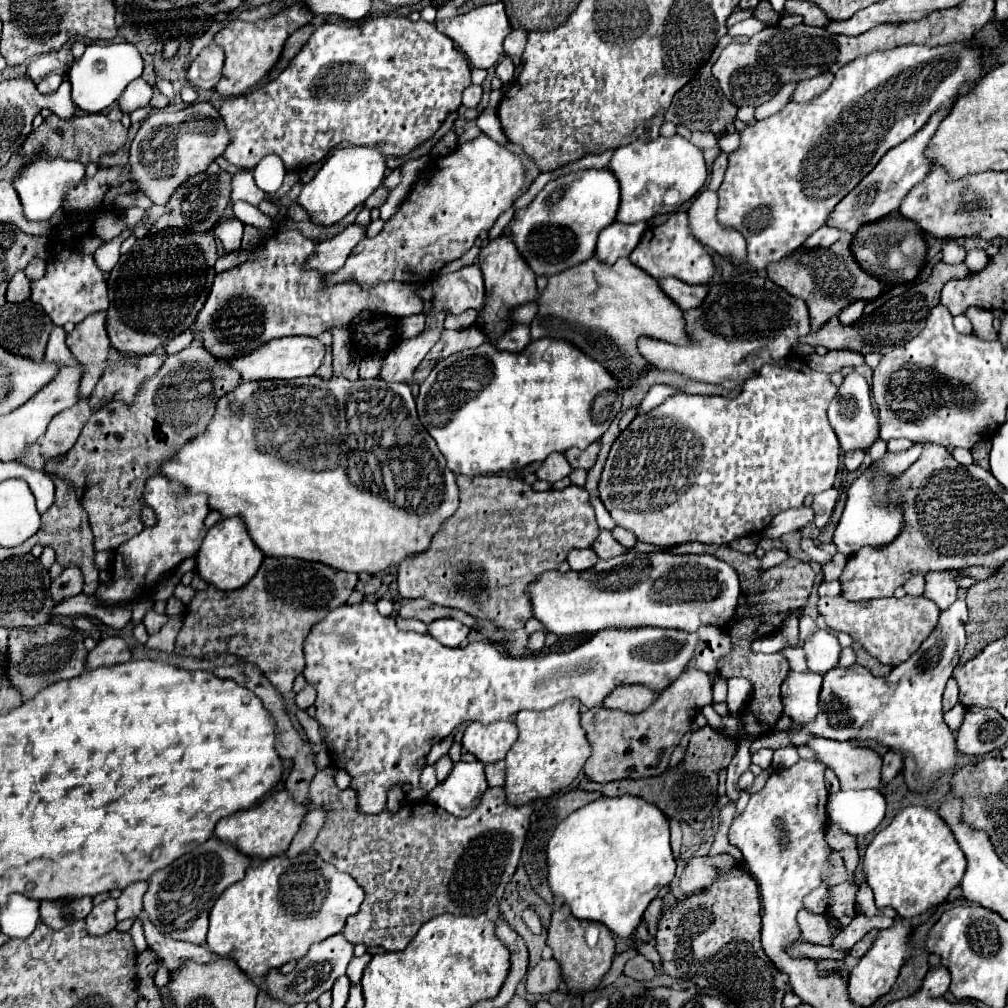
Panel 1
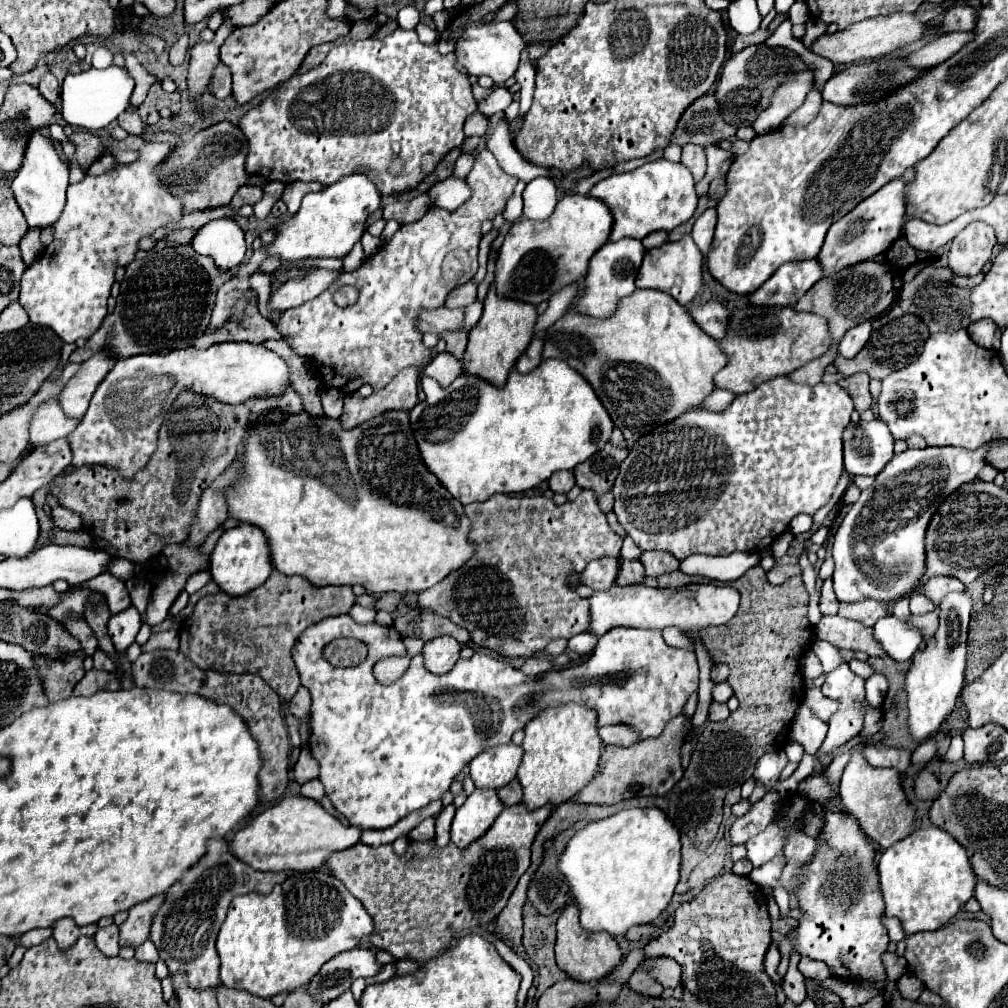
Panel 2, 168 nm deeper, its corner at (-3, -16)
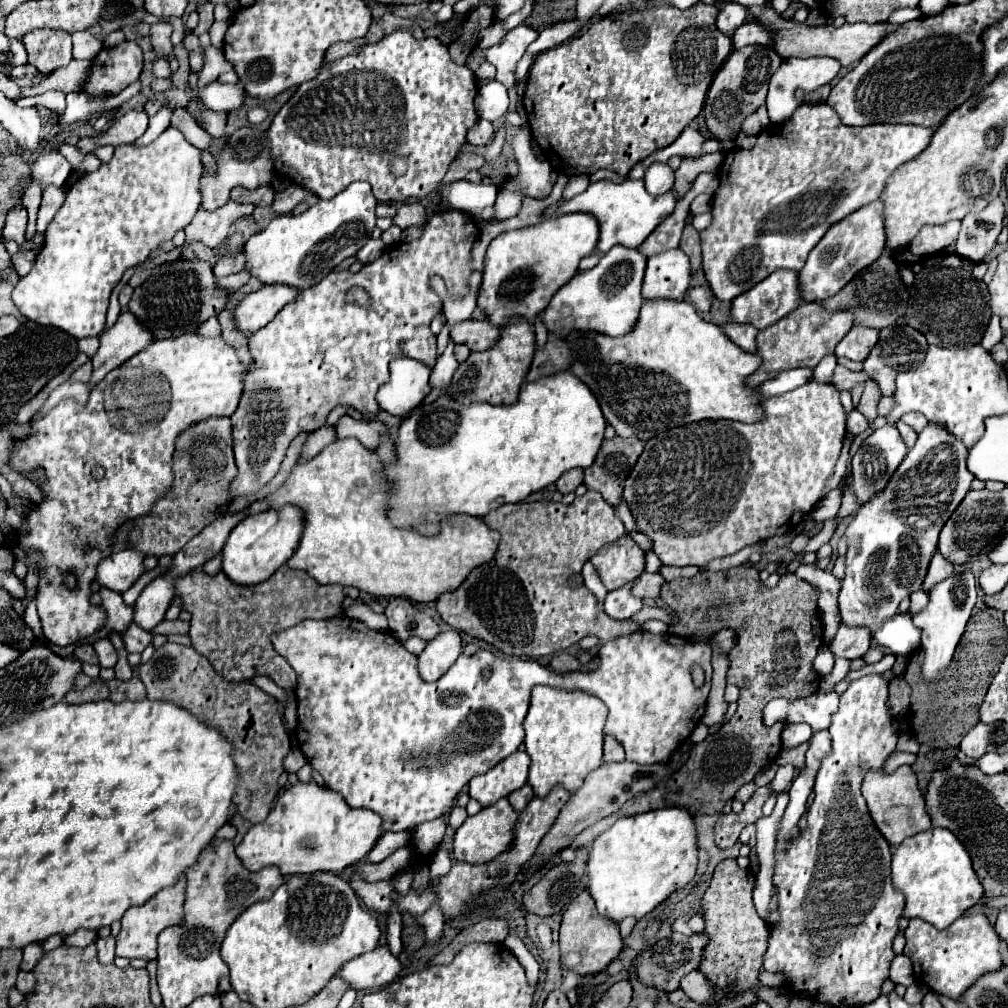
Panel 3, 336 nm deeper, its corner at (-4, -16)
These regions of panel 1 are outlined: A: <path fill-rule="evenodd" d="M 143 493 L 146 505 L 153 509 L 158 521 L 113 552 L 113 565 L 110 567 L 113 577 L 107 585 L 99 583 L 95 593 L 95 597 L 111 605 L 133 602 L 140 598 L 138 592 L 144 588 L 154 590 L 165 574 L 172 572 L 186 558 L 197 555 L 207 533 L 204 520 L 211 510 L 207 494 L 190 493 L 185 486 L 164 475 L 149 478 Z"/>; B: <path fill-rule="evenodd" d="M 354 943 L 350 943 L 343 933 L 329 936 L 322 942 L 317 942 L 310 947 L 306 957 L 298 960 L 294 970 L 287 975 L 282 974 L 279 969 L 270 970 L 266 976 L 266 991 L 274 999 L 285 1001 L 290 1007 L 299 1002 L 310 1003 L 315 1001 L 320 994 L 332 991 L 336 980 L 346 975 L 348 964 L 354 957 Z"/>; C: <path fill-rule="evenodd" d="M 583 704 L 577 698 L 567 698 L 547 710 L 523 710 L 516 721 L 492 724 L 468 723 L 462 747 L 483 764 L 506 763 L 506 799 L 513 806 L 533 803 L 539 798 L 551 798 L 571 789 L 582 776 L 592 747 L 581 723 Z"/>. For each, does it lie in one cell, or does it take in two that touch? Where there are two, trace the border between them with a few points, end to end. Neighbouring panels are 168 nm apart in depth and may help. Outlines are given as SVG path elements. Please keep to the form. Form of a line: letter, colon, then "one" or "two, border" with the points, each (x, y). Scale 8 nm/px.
A: one
B: one
C: two, border (515, 722), (518, 735), (505, 755), (505, 760)

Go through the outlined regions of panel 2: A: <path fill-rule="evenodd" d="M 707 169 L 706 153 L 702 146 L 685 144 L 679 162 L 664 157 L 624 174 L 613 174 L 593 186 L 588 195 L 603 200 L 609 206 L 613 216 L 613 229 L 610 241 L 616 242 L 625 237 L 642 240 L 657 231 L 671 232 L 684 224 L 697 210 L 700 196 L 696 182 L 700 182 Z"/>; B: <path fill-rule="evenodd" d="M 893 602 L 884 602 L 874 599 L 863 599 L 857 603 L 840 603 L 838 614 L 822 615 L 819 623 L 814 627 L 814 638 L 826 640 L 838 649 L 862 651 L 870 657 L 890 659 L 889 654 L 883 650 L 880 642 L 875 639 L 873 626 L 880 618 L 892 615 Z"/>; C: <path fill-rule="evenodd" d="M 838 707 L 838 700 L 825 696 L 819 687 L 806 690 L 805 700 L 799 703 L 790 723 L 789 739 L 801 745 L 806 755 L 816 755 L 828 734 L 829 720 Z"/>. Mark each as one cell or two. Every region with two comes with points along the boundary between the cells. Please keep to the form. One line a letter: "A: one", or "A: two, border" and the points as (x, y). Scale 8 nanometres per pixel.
A: two, border (680, 160), (689, 171), (696, 181)
B: two, border (837, 614), (855, 620), (872, 627)
C: two, border (805, 699), (811, 709), (827, 723)

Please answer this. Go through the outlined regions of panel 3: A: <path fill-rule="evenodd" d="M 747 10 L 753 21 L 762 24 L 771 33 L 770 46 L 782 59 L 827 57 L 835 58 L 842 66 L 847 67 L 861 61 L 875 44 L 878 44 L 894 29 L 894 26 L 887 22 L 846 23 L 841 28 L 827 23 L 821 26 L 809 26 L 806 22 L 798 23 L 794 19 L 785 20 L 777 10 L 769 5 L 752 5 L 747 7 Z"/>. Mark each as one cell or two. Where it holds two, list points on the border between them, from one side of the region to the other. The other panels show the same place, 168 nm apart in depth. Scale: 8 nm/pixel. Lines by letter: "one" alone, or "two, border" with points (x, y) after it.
A: one

